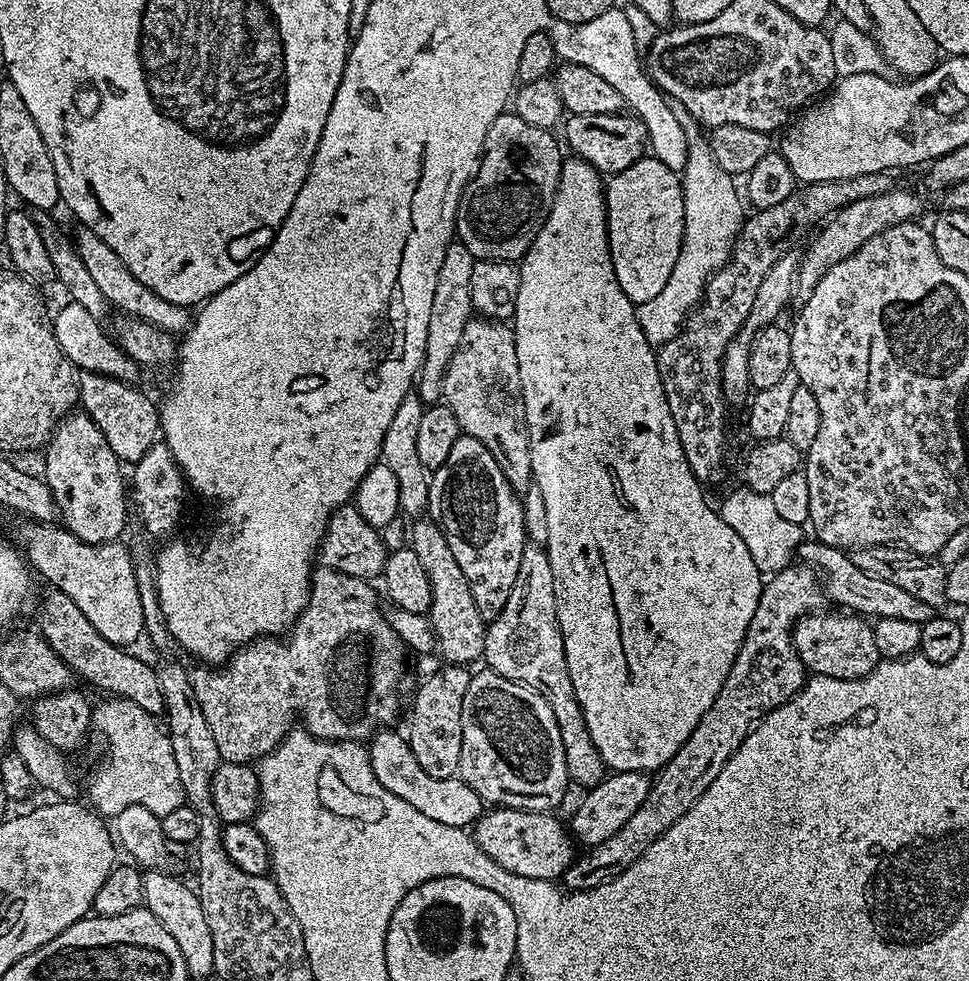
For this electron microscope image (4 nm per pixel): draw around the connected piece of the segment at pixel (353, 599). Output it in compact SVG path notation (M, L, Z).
M317 567L312 573L308 605L296 619L286 638L261 638L245 644L219 670L208 666L191 669L192 692L214 734L221 761L226 764L252 764L280 745L293 727L292 716L300 716L304 731L317 740L364 742L377 730L392 726L400 712L396 687L404 676L406 647L390 628L380 608L376 609L373 585L333 568Z

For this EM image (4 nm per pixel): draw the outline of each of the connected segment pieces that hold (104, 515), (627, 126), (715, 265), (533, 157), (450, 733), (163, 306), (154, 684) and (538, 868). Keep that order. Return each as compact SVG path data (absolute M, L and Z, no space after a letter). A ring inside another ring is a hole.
M82 410L73 411L60 421L44 454L42 479L54 494L59 523L84 543L119 541L124 536L128 508L130 512L126 472L106 438L102 438L102 430Z
M615 112L614 114L569 115L563 121L563 143L573 157L594 166L601 174L615 174L634 166L634 162L645 159L648 148L648 131L635 114ZM608 172L608 173L607 173Z
M673 100L671 105L674 118L678 118L682 130L686 130L688 139L686 166L682 173L684 241L678 250L678 262L674 262L674 274L670 274L666 286L662 286L661 292L650 298L650 302L642 302L638 306L642 334L646 334L646 342L650 342L657 350L684 327L690 310L695 309L704 295L708 277L728 263L736 235L740 233L746 219L741 193L740 196L736 193L737 181L726 174L726 170L722 170L718 162L714 162L708 136L702 134L699 122L690 114L690 110L686 110L686 106L682 106L682 102Z
M505 110L501 112L498 118L494 118L494 122L490 126L490 130L486 134L486 142L484 143L484 150L480 153L480 164L476 168L476 173L473 174L471 180L469 180L466 187L464 187L464 193L462 194L462 198L460 199L460 205L458 206L458 210L456 211L456 231L455 235L458 237L459 243L464 244L466 246L466 250L470 250L470 254L475 256L477 260L510 260L513 262L519 261L523 256L528 253L528 248L532 244L533 238L536 236L536 232L539 228L544 227L544 219L548 216L549 212L552 210L552 203L554 202L554 198L556 197L556 184L560 181L560 166L562 163L562 155L560 156L560 148L561 145L558 143L556 145L556 140L552 137L553 133L546 128L539 128L538 126L530 126L530 122L522 122L522 118L518 118L516 113L511 110Z
M448 664L432 672L420 684L412 700L412 717L408 720L406 739L414 758L430 778L450 778L460 770L462 758L462 698L470 686L473 673L459 664Z
M83 226L77 229L76 234L74 233L74 243L78 258L86 266L95 285L102 290L103 297L117 313L137 316L173 334L183 334L188 331L189 309L178 306L174 302L166 302L164 298L158 298L158 294L154 294L148 286L142 286L142 282L138 282L134 274L130 274L129 268L122 263L122 258L118 258L118 254L114 254L114 250L110 250L110 246L106 246L106 242L102 242L102 238L94 234L94 230Z
M53 588L48 592L38 612L36 628L68 668L77 677L84 677L96 687L108 691L108 694L132 700L152 715L163 715L167 711L167 700L155 667L130 654L131 651L106 640L66 593Z
M493 807L476 821L474 839L486 855L498 862L498 866L522 874L522 878L559 881L578 855L574 837L565 821L563 824L552 812Z

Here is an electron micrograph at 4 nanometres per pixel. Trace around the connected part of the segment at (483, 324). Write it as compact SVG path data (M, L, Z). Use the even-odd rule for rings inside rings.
M483 318L469 320L462 342L448 363L442 400L454 418L458 418L461 433L478 438L494 454L494 462L498 462L512 491L523 494L534 483L530 438L518 374L516 337L507 323Z

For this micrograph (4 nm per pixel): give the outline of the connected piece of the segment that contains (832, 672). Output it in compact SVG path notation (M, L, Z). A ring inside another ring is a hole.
M817 610L797 620L792 628L792 645L809 673L830 678L857 680L869 676L882 662L874 646L874 630L867 619L843 611Z

